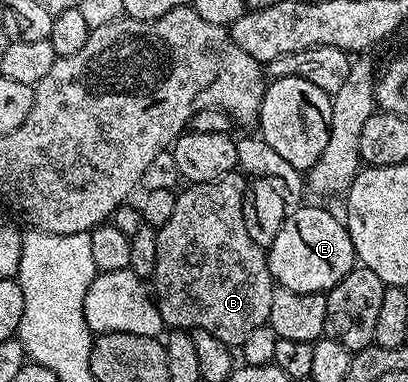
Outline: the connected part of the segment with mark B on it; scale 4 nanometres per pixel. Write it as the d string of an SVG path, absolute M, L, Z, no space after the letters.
M233 172L218 180L193 182L177 193L170 220L166 220L166 224L156 232L158 258L151 277L151 281L156 282L154 299L165 327L189 332L195 329L214 332L218 340L238 348L254 328L267 323L274 283L272 273L268 271L265 251L254 244L254 240L250 240L250 232L246 232L245 189L245 175Z

